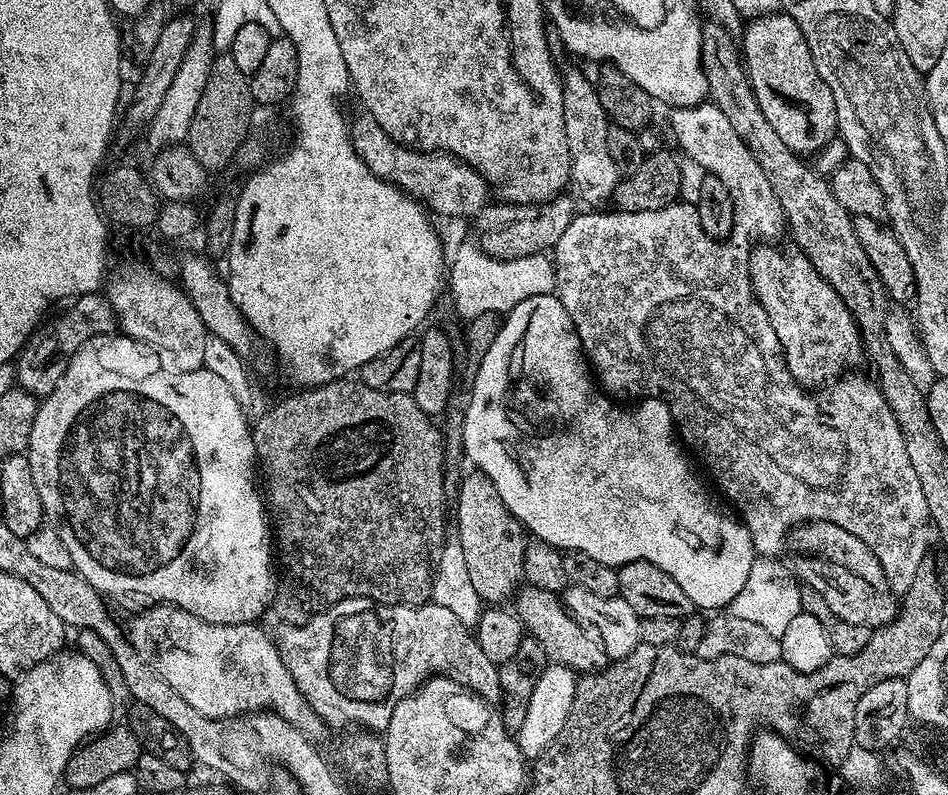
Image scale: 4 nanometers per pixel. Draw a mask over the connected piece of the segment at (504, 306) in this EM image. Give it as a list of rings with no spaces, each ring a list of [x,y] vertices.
[[[479,243],[460,244],[453,256],[451,253],[446,284],[452,287],[452,302],[457,312],[463,321],[469,322],[487,312],[507,314],[514,305],[531,296],[555,293],[556,265],[544,254],[499,260],[483,252]]]

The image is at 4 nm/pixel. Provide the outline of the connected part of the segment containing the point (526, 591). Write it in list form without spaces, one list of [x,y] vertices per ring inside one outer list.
[[[531,586],[521,587],[514,597],[514,611],[521,622],[524,623],[527,635],[534,637],[544,647],[544,653],[548,655],[551,663],[566,666],[577,674],[591,674],[608,667],[610,661],[606,650],[600,645],[599,639],[585,625],[581,624],[575,616],[569,613],[557,593]]]

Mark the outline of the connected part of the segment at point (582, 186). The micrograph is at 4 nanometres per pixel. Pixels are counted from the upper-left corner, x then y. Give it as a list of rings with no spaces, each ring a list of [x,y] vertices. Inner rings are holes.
[[[572,68],[562,76],[564,93],[564,121],[566,122],[566,140],[568,153],[572,159],[571,187],[576,187],[574,196],[589,209],[596,210],[607,205],[613,199],[615,188],[620,184],[622,174],[618,166],[614,166],[614,158],[610,158],[610,150],[606,146],[606,130],[610,121],[606,110],[602,110],[602,102],[596,93],[596,85],[584,72]]]

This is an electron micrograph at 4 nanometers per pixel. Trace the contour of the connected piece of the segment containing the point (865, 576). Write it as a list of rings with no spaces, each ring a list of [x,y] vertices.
[[[809,520],[791,529],[790,544],[791,540],[796,551],[795,575],[826,598],[826,606],[830,606],[835,616],[873,630],[895,618],[897,593],[886,582],[874,550],[870,550],[862,538],[854,538],[850,530],[842,530],[842,526],[829,520]]]

